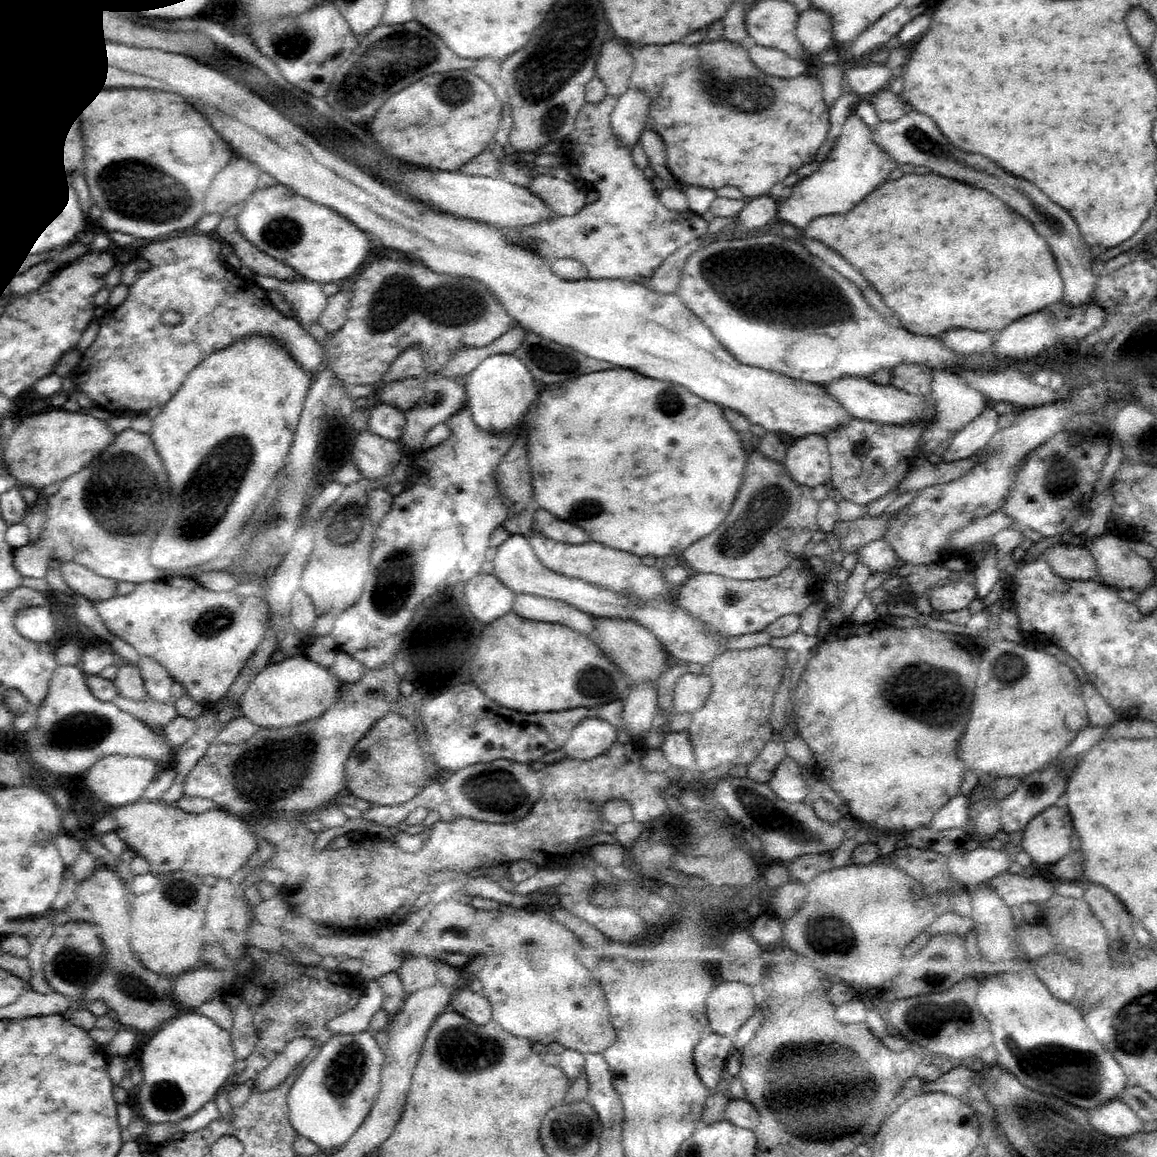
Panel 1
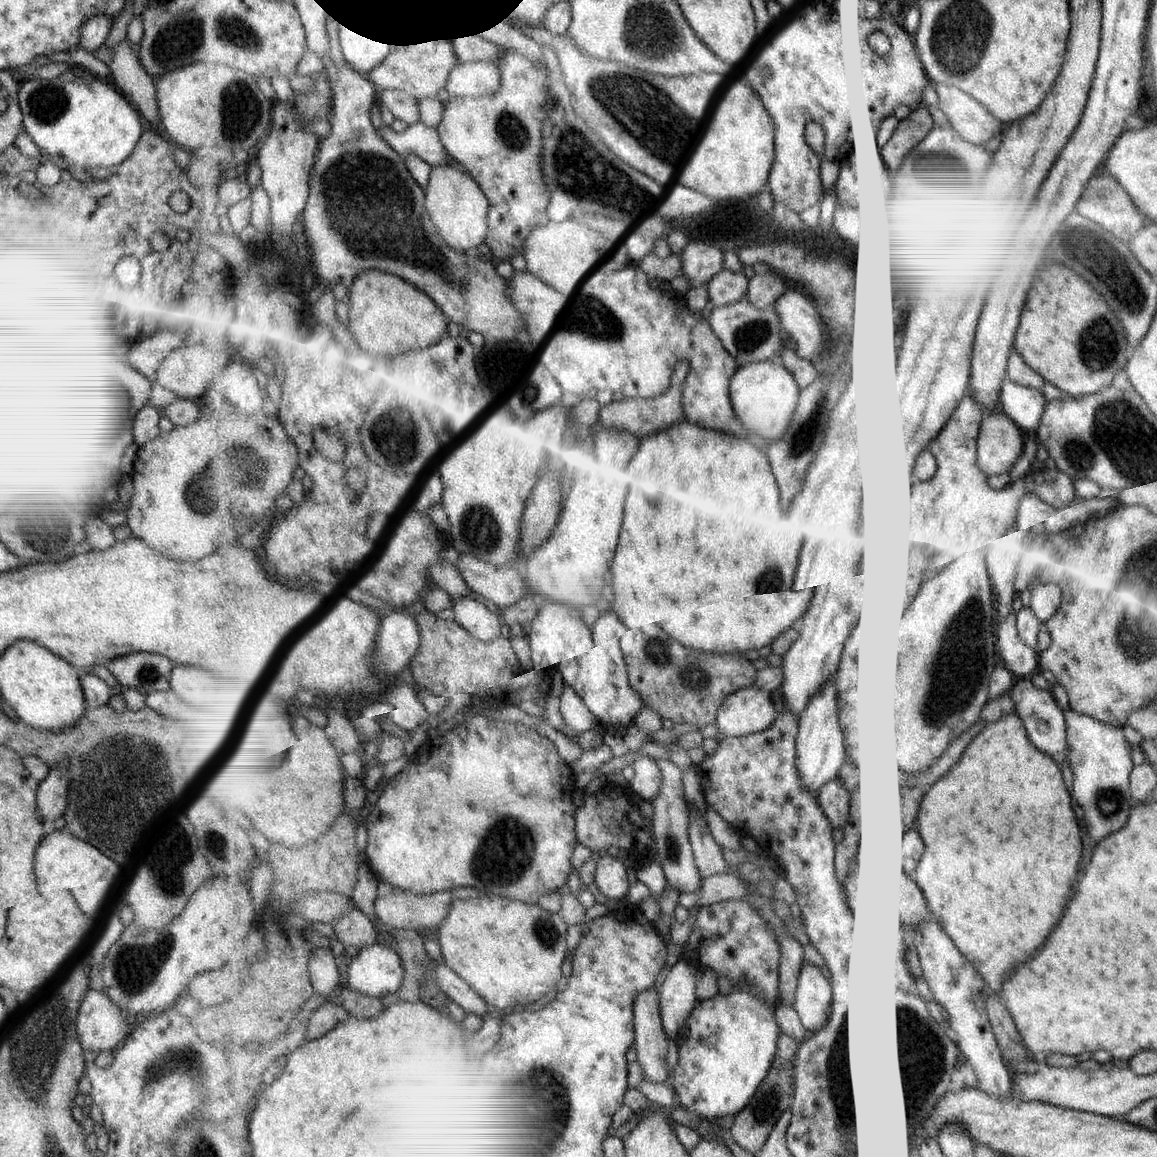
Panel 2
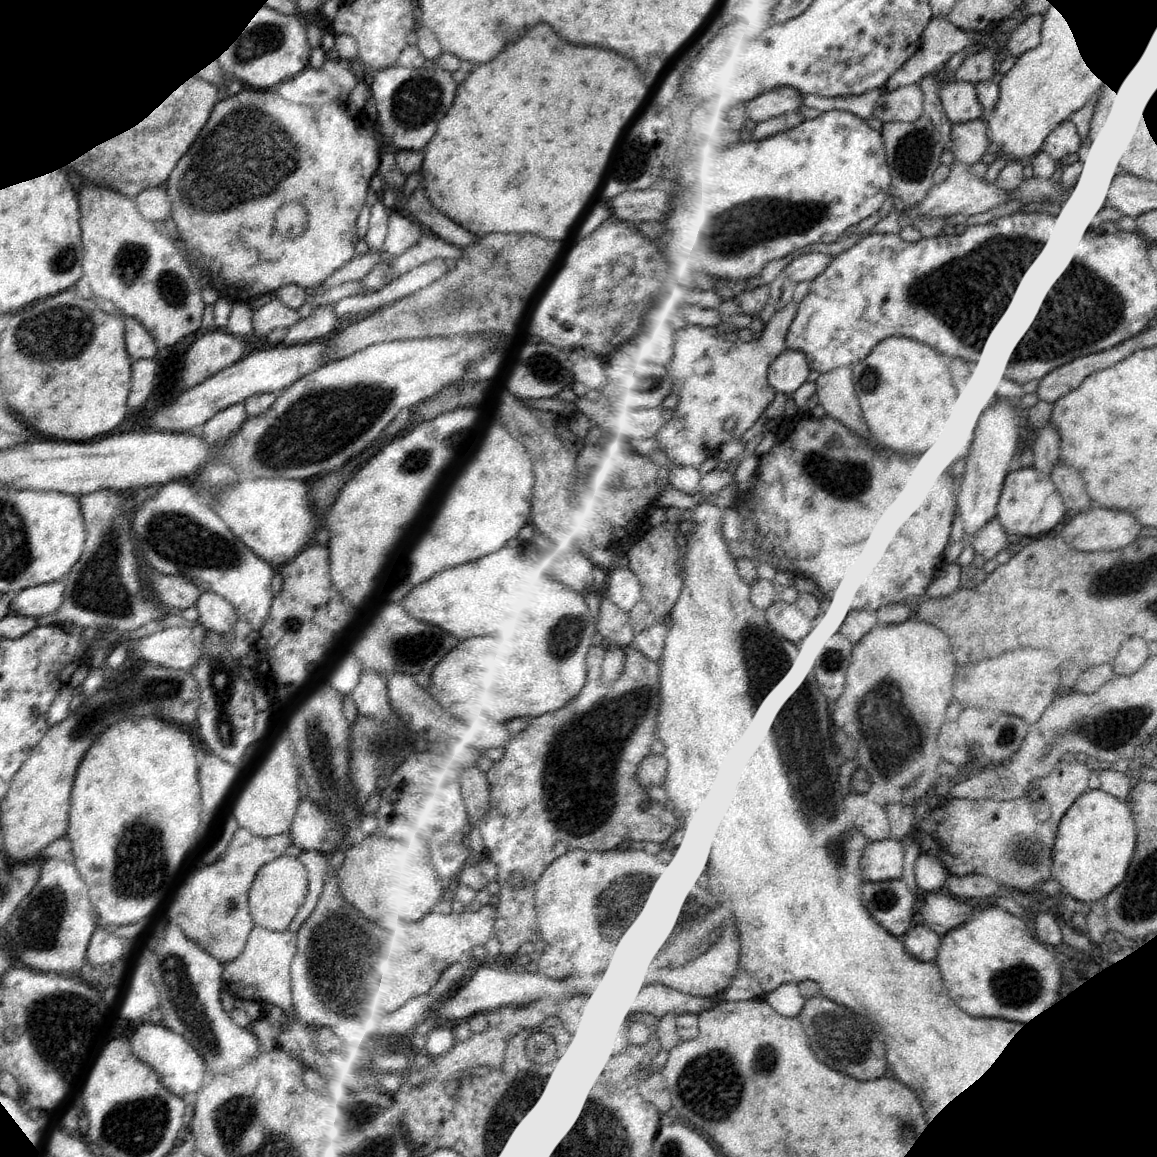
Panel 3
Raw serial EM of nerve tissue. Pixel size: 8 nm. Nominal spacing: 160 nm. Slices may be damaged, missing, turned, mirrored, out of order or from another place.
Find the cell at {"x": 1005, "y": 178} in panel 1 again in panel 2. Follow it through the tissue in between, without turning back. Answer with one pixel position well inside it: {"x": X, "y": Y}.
{"x": 1100, "y": 757}

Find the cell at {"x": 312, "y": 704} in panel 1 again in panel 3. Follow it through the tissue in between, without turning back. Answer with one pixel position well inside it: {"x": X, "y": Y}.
{"x": 279, "y": 887}

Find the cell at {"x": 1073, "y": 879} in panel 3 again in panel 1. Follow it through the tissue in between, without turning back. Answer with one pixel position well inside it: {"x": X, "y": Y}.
{"x": 928, "y": 1137}

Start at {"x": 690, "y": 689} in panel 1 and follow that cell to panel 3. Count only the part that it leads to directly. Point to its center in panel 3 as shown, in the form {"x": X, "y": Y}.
{"x": 624, "y": 590}

